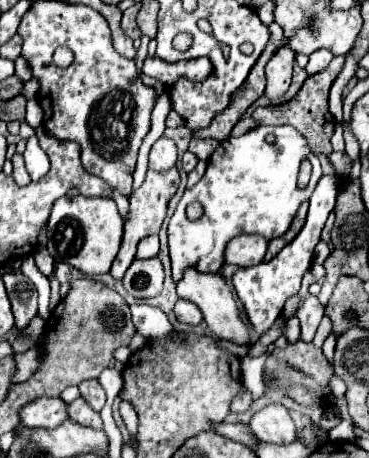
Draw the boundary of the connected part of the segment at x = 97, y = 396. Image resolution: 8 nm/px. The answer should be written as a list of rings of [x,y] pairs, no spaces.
[[[86,380],[86,382],[82,382],[78,388],[80,388],[80,396],[82,396],[96,412],[100,412],[102,406],[104,406],[104,402],[106,402],[106,394],[104,394],[102,386],[98,384],[98,380]]]

